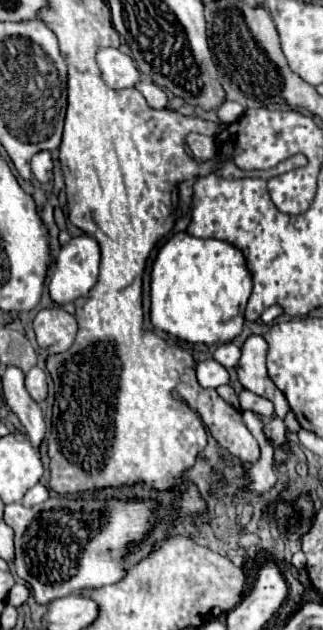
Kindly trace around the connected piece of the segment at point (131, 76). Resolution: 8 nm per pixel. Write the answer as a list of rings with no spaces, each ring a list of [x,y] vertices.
[[[115,47],[99,49],[97,51],[97,65],[101,69],[103,81],[111,89],[133,87],[139,81],[139,71],[135,67],[135,61]]]

